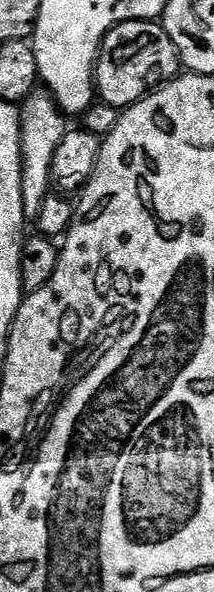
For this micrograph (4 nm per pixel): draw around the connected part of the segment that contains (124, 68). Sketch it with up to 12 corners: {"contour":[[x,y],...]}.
{"contour":[[153,20],[106,33],[94,64],[99,101],[125,110],[150,79],[179,75],[172,38]]}

